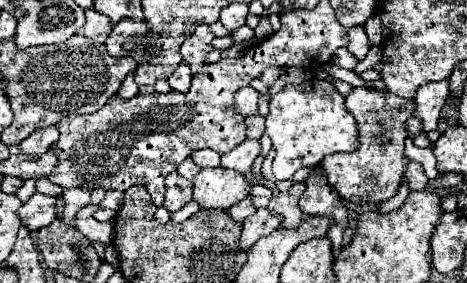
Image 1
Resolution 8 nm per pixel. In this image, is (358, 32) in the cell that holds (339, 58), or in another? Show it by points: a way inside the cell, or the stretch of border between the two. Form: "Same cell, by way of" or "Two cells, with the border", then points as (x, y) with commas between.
Two cells, with the border (346, 47), (350, 51), (350, 54), (352, 54), (352, 56), (355, 56), (356, 60), (360, 61)

